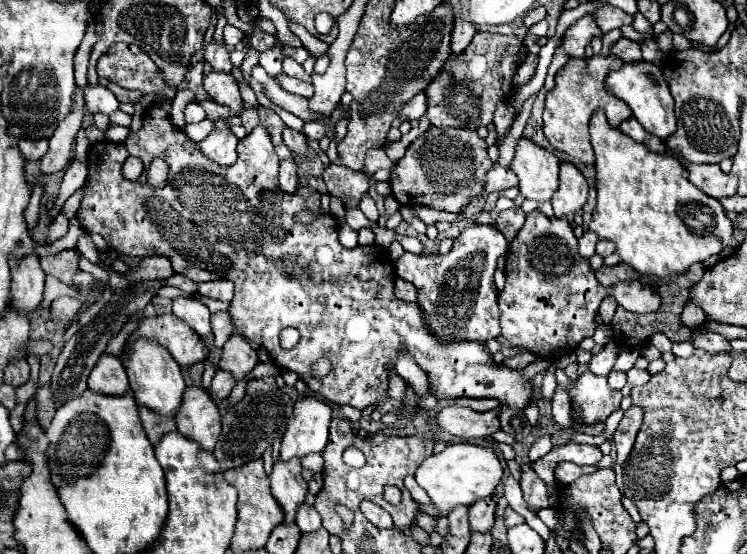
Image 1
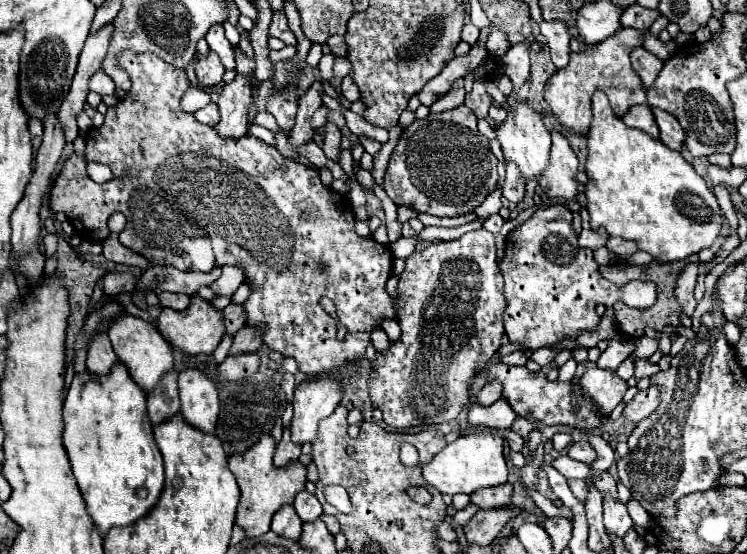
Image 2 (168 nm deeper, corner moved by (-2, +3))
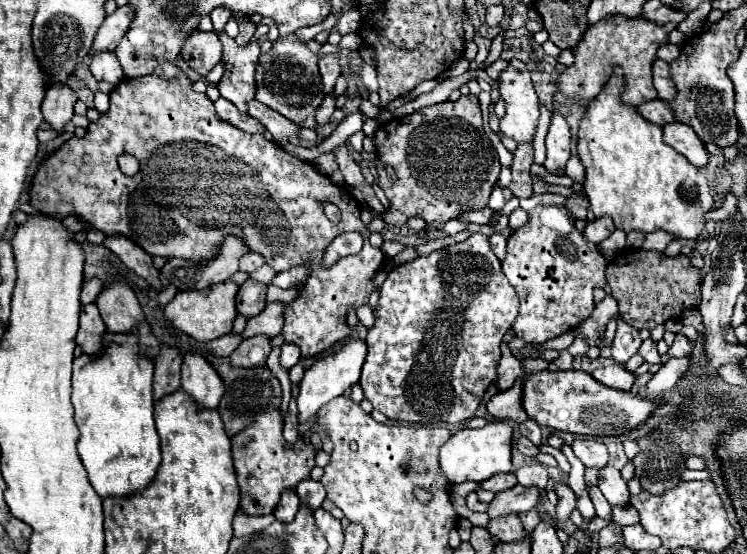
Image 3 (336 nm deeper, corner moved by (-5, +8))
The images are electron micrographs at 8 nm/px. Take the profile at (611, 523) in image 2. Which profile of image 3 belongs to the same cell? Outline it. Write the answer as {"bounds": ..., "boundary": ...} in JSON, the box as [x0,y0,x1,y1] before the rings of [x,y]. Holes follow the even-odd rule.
{"bounds":[599,466,629,506],"boundary":[[[605,466],[601,468],[599,474],[599,490],[603,492],[603,496],[609,500],[609,504],[615,506],[627,506],[629,504],[629,490],[627,490],[627,482],[621,478],[619,470],[613,466]]]}

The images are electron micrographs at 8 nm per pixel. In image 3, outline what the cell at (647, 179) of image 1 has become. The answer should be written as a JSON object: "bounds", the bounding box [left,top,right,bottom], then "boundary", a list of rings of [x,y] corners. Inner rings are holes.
{"bounds":[579,68,715,240],"boundary":[[[615,68],[615,74],[609,78],[609,82],[603,86],[599,96],[587,106],[585,118],[579,126],[579,160],[585,166],[585,184],[583,190],[591,202],[593,214],[599,216],[611,216],[615,226],[625,232],[655,232],[665,230],[673,238],[681,240],[699,240],[705,230],[705,214],[713,210],[715,196],[711,192],[711,186],[707,178],[695,168],[685,156],[679,156],[673,148],[667,148],[661,140],[661,128],[643,120],[637,110],[629,104],[621,102],[621,90],[623,90],[623,76],[621,68]]]}

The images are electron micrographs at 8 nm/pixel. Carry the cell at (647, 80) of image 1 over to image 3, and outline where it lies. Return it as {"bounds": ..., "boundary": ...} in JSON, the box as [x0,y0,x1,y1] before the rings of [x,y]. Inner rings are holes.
{"bounds":[663,122,709,168],"boundary":[[[669,122],[663,126],[663,142],[683,154],[693,166],[703,168],[709,160],[705,144],[695,136],[693,128],[681,122]]]}

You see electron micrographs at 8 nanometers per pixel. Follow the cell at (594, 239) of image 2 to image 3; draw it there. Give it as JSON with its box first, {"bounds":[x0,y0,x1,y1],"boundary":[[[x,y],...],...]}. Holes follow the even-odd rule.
{"bounds":[583,216,615,244],"boundary":[[[603,216],[603,218],[595,218],[593,222],[589,222],[587,228],[585,228],[585,232],[583,232],[583,236],[585,236],[587,242],[599,244],[599,242],[603,242],[605,238],[609,238],[613,230],[615,230],[613,220],[611,220],[609,216]]]}

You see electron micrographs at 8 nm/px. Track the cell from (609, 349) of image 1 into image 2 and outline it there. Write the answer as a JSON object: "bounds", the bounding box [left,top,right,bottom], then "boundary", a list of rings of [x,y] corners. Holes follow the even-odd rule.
{"bounds":[596,333,634,371],"boundary":[[[618,333],[614,339],[610,339],[608,349],[600,355],[596,365],[600,369],[616,371],[618,365],[632,355],[632,351],[634,351],[634,339],[632,337],[624,337],[624,333]]]}

